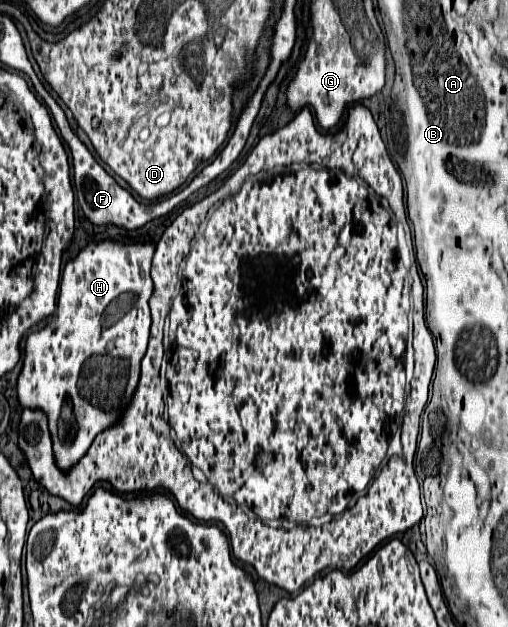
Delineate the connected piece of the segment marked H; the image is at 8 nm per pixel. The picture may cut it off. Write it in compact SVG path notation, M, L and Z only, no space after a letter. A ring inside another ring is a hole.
M110 239L90 243L64 267L56 317L26 339L24 367L18 377L18 399L22 407L40 407L48 413L56 465L62 471L70 469L88 451L92 439L100 431L118 421L138 385L140 359L146 353L150 337L148 299L154 289L150 279L152 255L152 243L122 245ZM66 407L70 407L70 417L64 415L62 421L62 409Z

